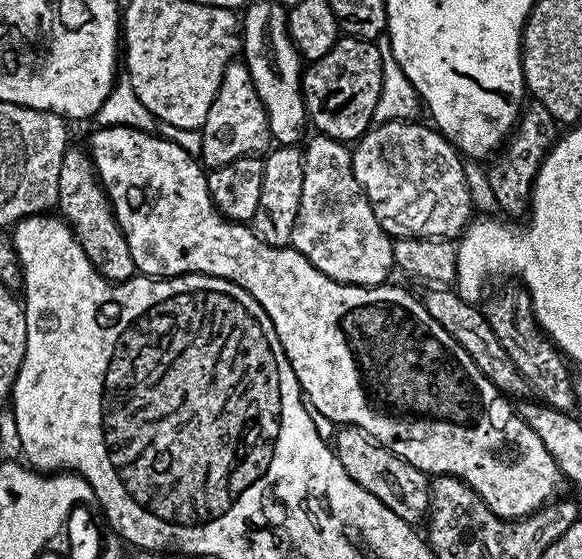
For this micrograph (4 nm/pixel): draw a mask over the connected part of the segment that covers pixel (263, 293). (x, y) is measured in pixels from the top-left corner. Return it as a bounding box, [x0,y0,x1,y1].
[87,124,563,519]

